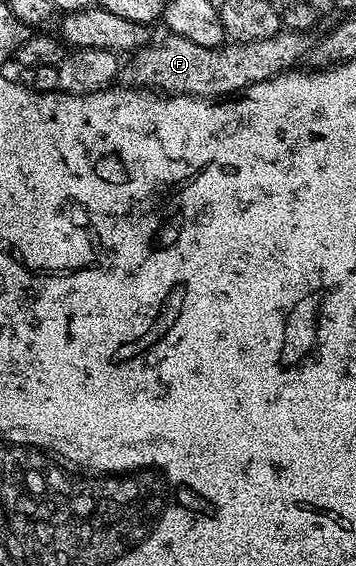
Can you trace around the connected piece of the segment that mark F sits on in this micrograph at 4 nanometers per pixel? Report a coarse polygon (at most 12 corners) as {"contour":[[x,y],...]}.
{"contour":[[307,32],[196,46],[163,35],[121,65],[123,85],[229,98],[293,69]]}

